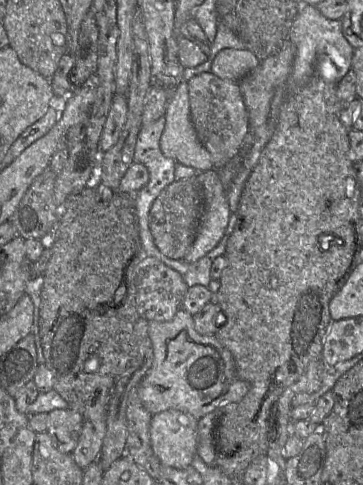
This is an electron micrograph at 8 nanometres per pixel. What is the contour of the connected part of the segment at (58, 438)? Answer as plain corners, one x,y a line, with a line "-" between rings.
54,409
48,413
47,433
53,445
63,453
75,449
83,427
83,415
71,409

